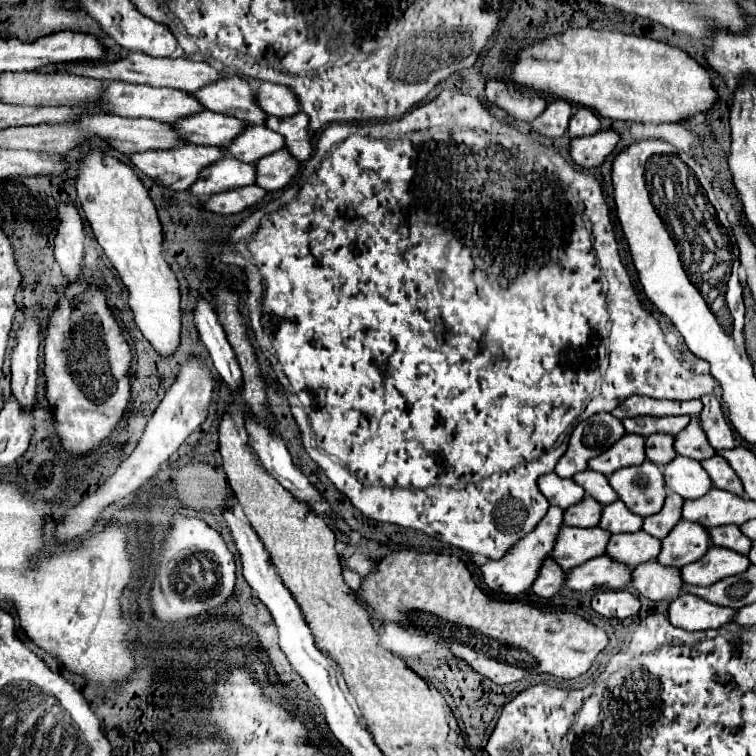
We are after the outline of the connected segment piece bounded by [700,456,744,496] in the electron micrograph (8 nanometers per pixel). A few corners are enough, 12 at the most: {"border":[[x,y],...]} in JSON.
{"border":[[722,456],[700,464],[716,488],[744,496],[740,478]]}

